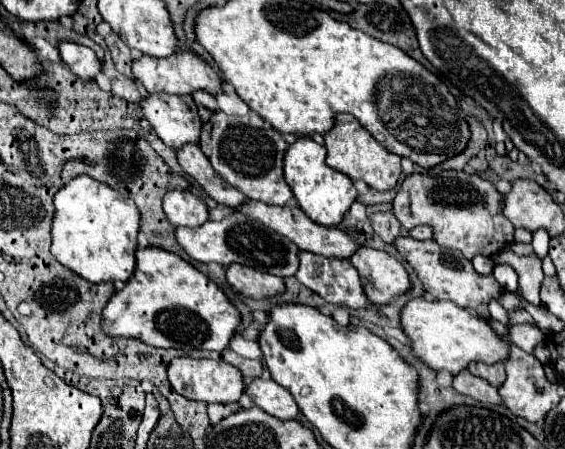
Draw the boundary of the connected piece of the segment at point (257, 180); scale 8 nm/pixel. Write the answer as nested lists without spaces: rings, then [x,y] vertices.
[[[217,112],[209,122],[203,124],[199,148],[211,160],[213,168],[235,188],[247,194],[249,200],[261,200],[265,204],[285,206],[293,192],[283,176],[283,156],[289,148],[281,132],[267,124],[257,114],[251,116],[229,116]]]

